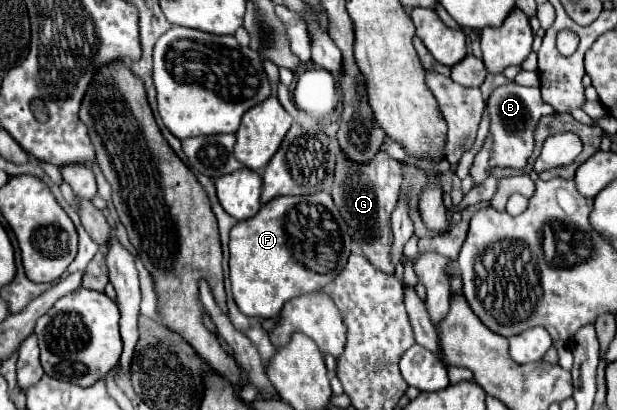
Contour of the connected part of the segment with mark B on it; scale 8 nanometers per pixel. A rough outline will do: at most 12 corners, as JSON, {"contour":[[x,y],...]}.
{"contour":[[517,83],[487,99],[489,135],[471,177],[493,167],[523,169],[537,123],[553,115],[539,89]]}

